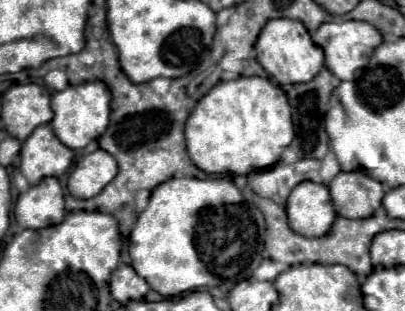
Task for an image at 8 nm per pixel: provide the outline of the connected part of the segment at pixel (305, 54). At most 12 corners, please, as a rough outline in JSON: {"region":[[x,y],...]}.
{"region":[[271,19],[257,61],[279,85],[323,69],[321,47],[295,19]]}

